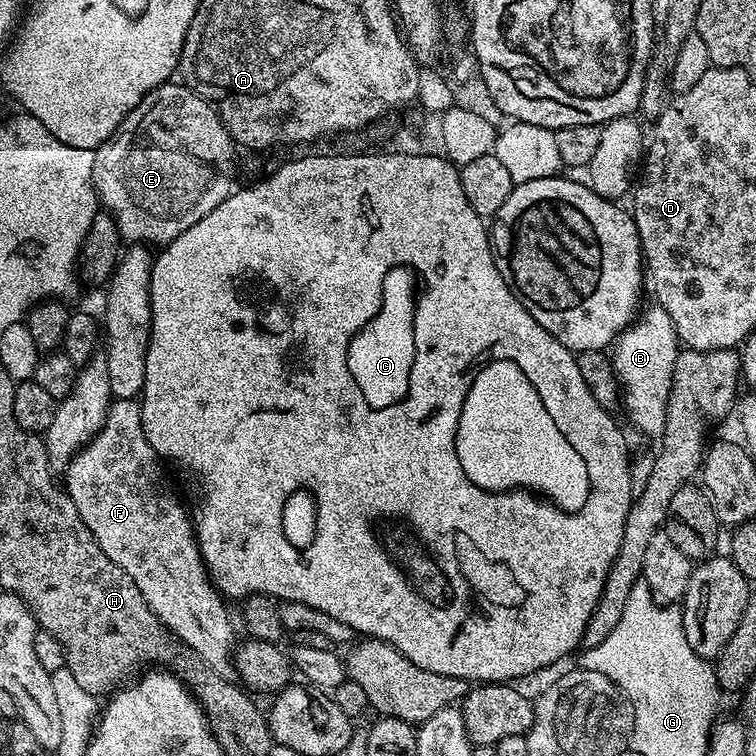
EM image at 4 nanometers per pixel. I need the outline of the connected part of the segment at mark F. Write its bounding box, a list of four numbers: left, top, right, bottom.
[66,399,237,674]

